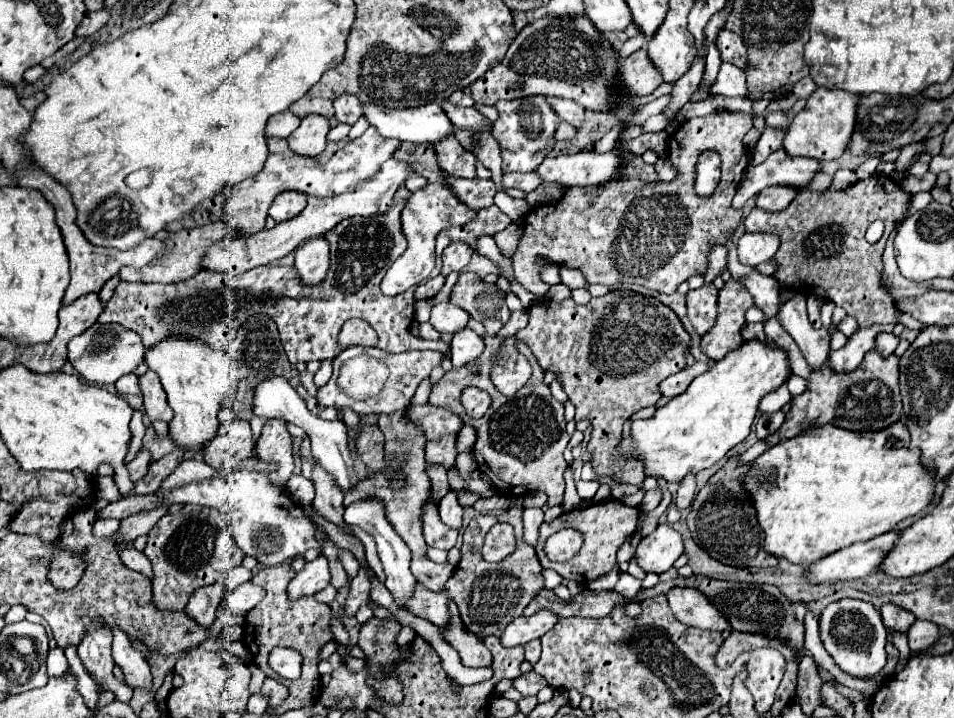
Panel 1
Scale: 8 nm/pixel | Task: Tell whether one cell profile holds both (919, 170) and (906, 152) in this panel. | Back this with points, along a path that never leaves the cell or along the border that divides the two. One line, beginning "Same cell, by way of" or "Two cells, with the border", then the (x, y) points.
Two cells, with the border (909, 169), (914, 159), (920, 153), (927, 152)

